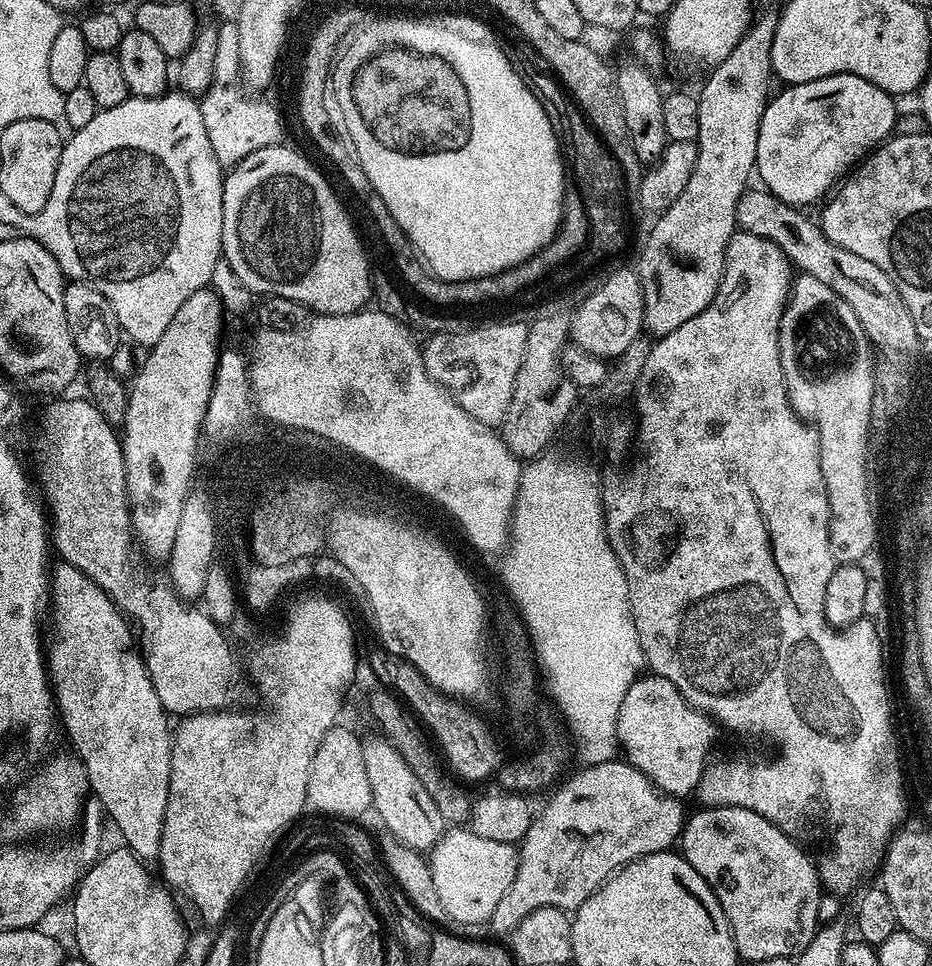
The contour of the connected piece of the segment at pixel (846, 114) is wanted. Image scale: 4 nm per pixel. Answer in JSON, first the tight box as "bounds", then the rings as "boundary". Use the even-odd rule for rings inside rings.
{"bounds":[754,72,898,204],"boundary":[[[843,72],[783,90],[764,107],[754,172],[760,175],[759,183],[786,204],[823,201],[845,173],[893,135],[898,124],[893,96],[855,74]]]}

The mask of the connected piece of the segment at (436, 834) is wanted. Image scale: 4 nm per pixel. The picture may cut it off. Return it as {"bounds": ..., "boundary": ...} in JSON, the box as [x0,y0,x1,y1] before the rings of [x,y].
{"bounds":[364,738,446,854],"boundary":[[[383,738],[367,741],[364,744],[364,757],[366,778],[370,778],[372,808],[388,827],[387,835],[421,854],[435,848],[446,831],[446,825],[442,814],[438,814],[438,806],[434,806],[430,794],[426,794],[426,786],[418,782],[418,774],[406,766],[396,747]]]}

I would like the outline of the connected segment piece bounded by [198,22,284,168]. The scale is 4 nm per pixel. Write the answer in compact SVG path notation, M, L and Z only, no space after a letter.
M224 22L219 27L213 80L198 103L214 156L218 158L221 167L229 168L249 156L254 150L281 143L284 137L282 137L282 118L277 108L264 100L256 100L248 96L250 94L243 81L240 66L241 54L236 24Z

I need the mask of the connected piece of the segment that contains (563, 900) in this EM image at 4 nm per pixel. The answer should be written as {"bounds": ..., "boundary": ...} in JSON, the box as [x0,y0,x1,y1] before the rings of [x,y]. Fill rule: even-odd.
{"bounds":[490,758,686,937],"boundary":[[[610,758],[606,762],[590,764],[579,770],[581,772],[574,773],[572,777],[569,775],[551,793],[553,796],[545,802],[541,812],[539,809],[535,813],[526,838],[518,845],[518,874],[512,888],[506,890],[506,894],[502,894],[502,899],[498,901],[498,906],[494,906],[490,921],[490,927],[497,932],[497,937],[507,937],[516,929],[518,922],[526,918],[526,914],[539,908],[580,908],[582,902],[590,898],[590,894],[594,894],[629,862],[669,851],[679,841],[686,819],[686,811],[680,805],[683,803],[677,797],[661,792],[653,780],[646,778],[646,774],[629,764],[627,759]]]}

